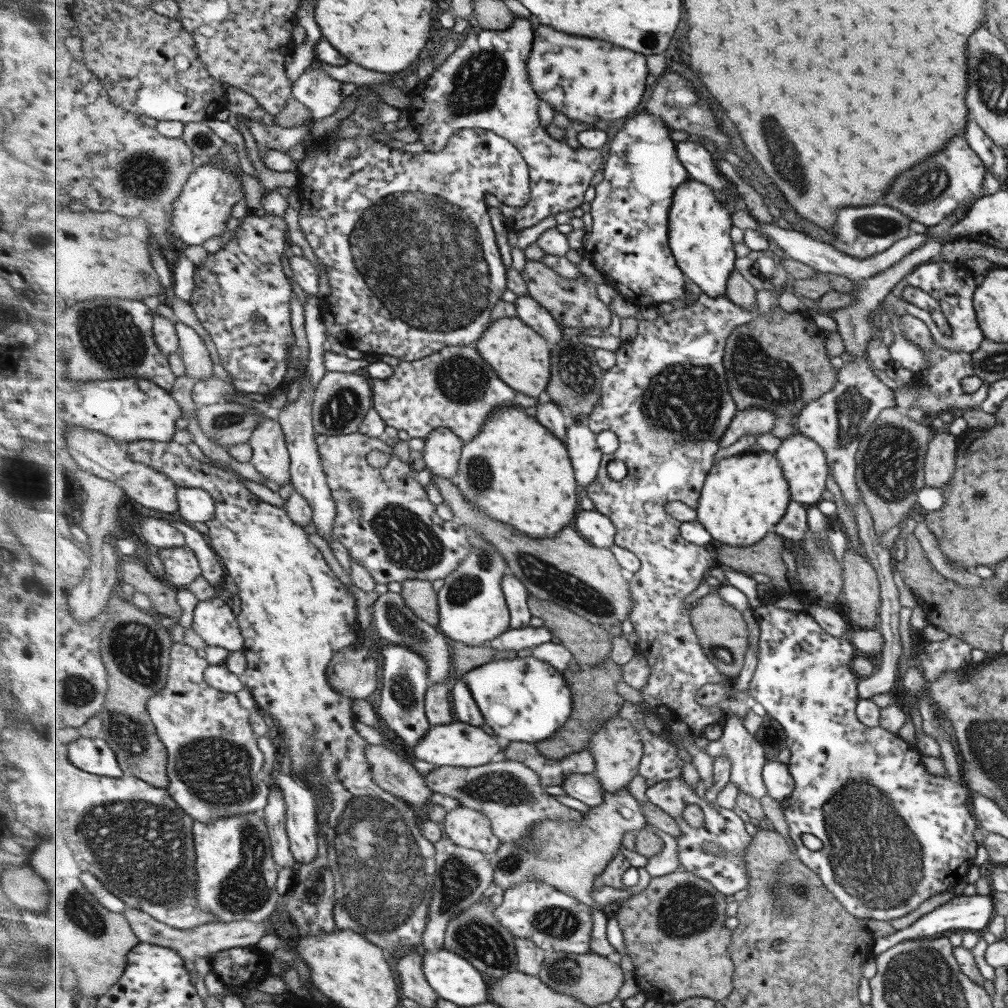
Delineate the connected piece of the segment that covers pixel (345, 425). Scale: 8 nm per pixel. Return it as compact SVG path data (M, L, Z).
M327 371L317 385L313 400L313 425L318 434L339 436L359 432L367 413L374 408L373 385L366 374Z

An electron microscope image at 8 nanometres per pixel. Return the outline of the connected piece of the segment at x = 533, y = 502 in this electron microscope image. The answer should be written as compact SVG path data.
M517 404L499 406L487 416L479 436L465 443L459 472L453 482L471 504L481 508L492 520L511 524L530 538L556 538L575 520L579 510L577 478L569 448L549 428L545 428L533 412Z

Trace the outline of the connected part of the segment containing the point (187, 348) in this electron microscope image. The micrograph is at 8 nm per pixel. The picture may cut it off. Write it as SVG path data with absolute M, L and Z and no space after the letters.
M176 322L180 339L180 356L185 364L185 376L195 377L198 381L213 374L213 362L203 338L189 325Z

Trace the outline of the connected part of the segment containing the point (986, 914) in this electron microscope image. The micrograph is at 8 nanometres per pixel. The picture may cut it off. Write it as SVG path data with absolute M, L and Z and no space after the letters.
M977 894L972 896L956 895L949 902L937 906L935 910L931 910L929 914L919 916L909 926L896 930L888 936L875 938L875 941L873 941L873 954L878 955L884 950L895 946L898 942L907 939L932 939L933 937L939 937L950 932L976 931L979 933L982 928L988 926L987 922L990 922L991 918L995 915L992 906L993 903L989 894L981 896Z

